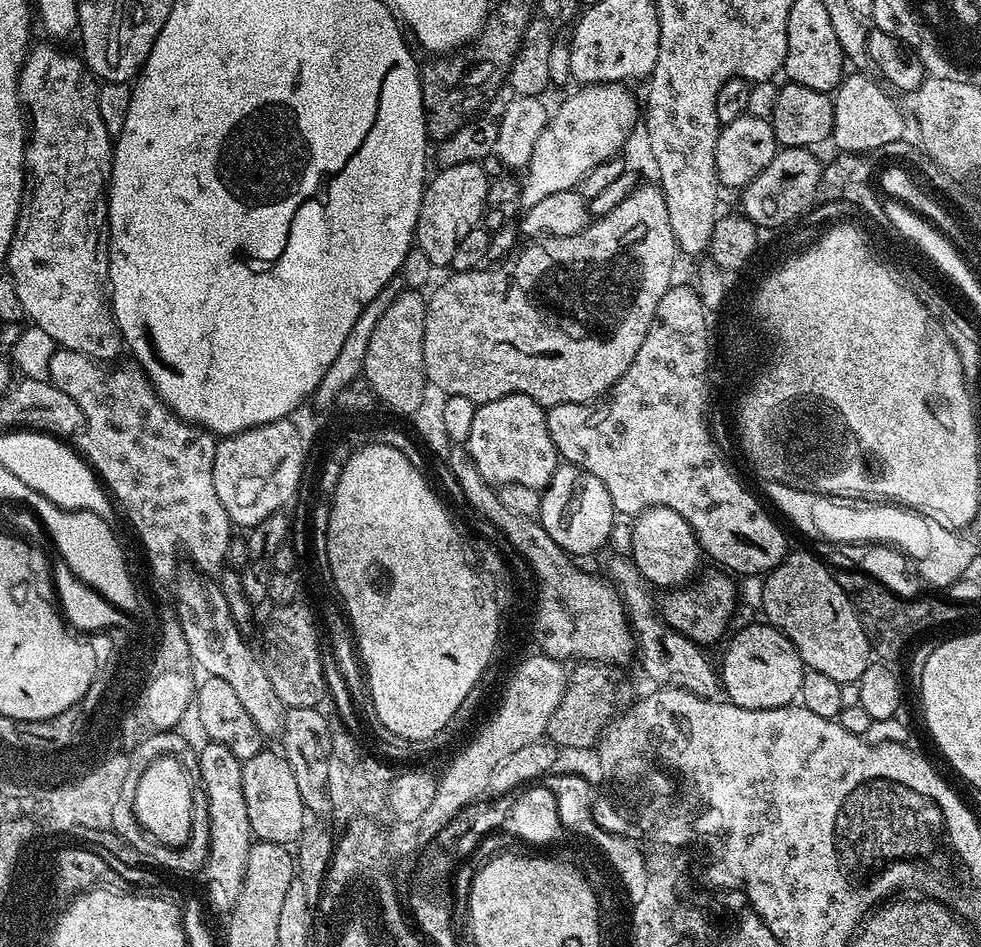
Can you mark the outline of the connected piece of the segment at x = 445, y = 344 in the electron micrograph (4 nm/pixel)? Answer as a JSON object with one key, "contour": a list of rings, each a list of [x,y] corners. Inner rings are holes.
{"contour":[[[641,183],[626,198],[622,198],[622,202],[619,202],[614,210],[593,219],[580,233],[570,237],[541,238],[525,244],[524,249],[521,247],[515,254],[509,255],[495,266],[481,266],[469,272],[452,272],[449,280],[432,297],[427,297],[428,309],[424,331],[424,374],[427,383],[431,387],[433,384],[434,387],[441,388],[444,396],[470,398],[470,402],[477,406],[494,402],[510,394],[528,396],[545,409],[559,404],[591,405],[611,392],[613,386],[622,378],[622,374],[626,374],[630,362],[634,362],[634,354],[638,354],[642,342],[646,342],[646,334],[654,322],[658,302],[662,302],[662,294],[666,294],[666,290],[674,283],[672,271],[676,268],[678,249],[674,230],[670,230],[670,218],[666,214],[664,191],[655,183]]]}

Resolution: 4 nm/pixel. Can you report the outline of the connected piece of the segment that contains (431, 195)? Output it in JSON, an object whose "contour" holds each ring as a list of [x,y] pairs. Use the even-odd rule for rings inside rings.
{"contour":[[[479,163],[441,168],[439,172],[429,179],[427,187],[424,189],[422,206],[420,207],[418,222],[416,223],[416,238],[414,244],[415,247],[422,250],[422,254],[426,254],[426,258],[430,258],[433,269],[447,269],[454,258],[454,250],[458,250],[458,242],[462,242],[462,238],[466,238],[466,234],[470,234],[470,230],[474,230],[481,223],[486,211],[490,176],[484,173],[480,168],[482,167]]]}

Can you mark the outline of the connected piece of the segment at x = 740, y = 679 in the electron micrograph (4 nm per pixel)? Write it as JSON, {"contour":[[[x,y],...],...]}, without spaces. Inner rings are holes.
{"contour":[[[767,622],[759,623],[748,624],[733,634],[724,652],[724,661],[718,664],[722,692],[727,703],[746,710],[787,708],[799,697],[806,669],[786,634]]]}

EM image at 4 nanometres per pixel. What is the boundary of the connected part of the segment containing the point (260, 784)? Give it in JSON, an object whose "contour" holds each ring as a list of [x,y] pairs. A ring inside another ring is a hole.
{"contour":[[[261,750],[242,763],[242,794],[246,794],[246,814],[250,814],[256,840],[291,845],[306,825],[306,807],[298,792],[294,772],[279,751]]]}

